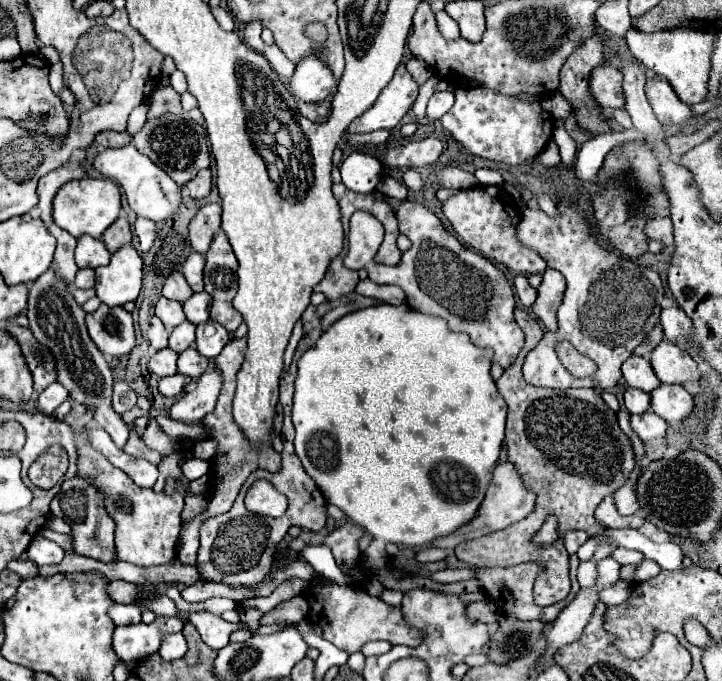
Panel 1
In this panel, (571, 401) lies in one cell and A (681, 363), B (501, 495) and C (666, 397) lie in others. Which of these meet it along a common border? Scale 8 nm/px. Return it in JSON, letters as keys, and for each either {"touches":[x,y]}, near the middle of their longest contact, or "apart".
{"A":"apart","B":{"touches":[516,521]},"C":"apart"}

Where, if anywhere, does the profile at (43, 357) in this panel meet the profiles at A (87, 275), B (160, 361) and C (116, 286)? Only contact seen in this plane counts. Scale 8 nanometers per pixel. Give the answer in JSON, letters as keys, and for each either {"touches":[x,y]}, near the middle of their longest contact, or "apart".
{"A":"apart","B":"apart","C":"apart"}

